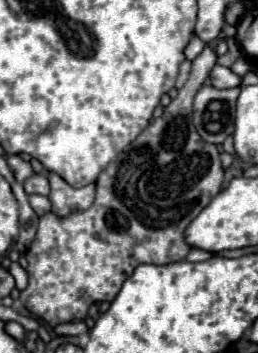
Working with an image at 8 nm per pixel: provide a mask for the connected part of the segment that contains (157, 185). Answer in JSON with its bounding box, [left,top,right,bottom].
[20,46,224,326]

